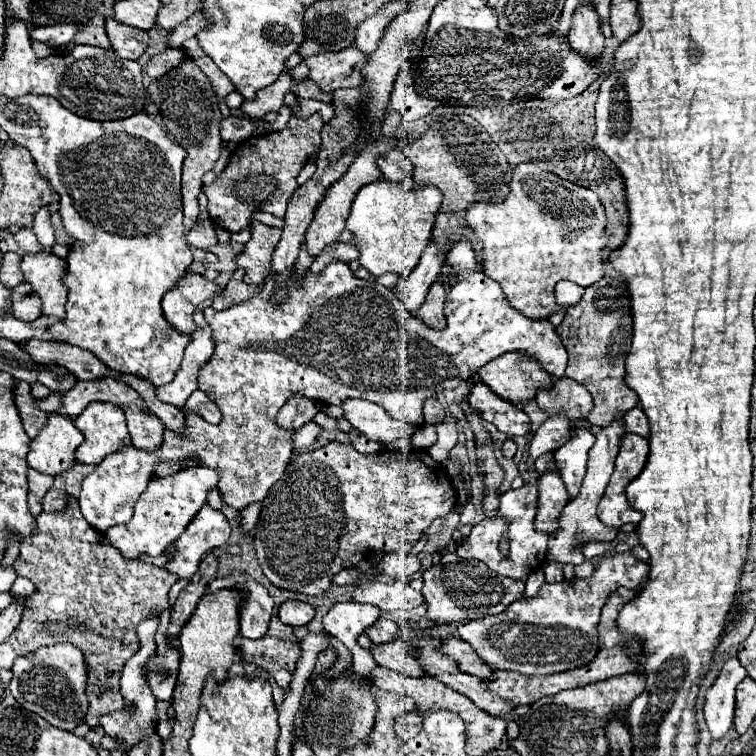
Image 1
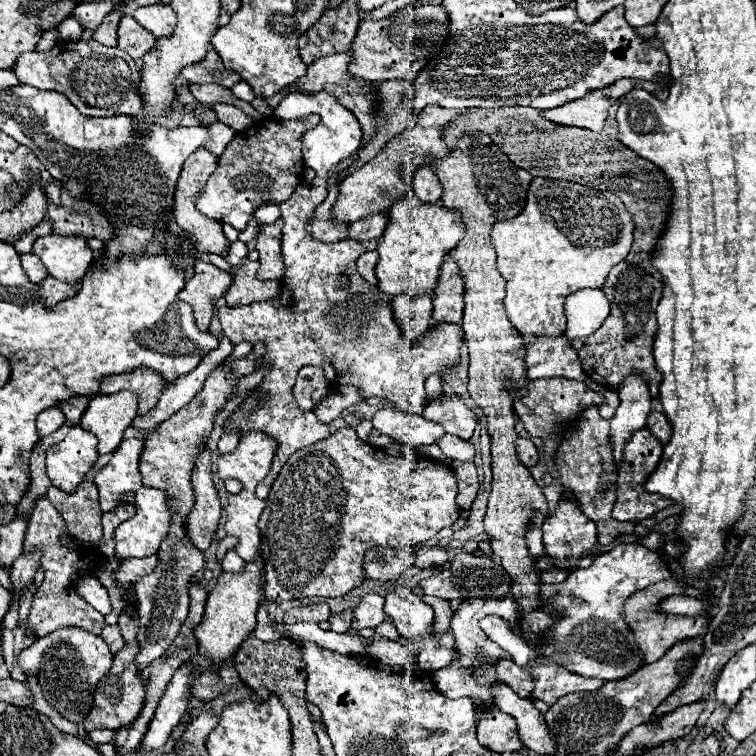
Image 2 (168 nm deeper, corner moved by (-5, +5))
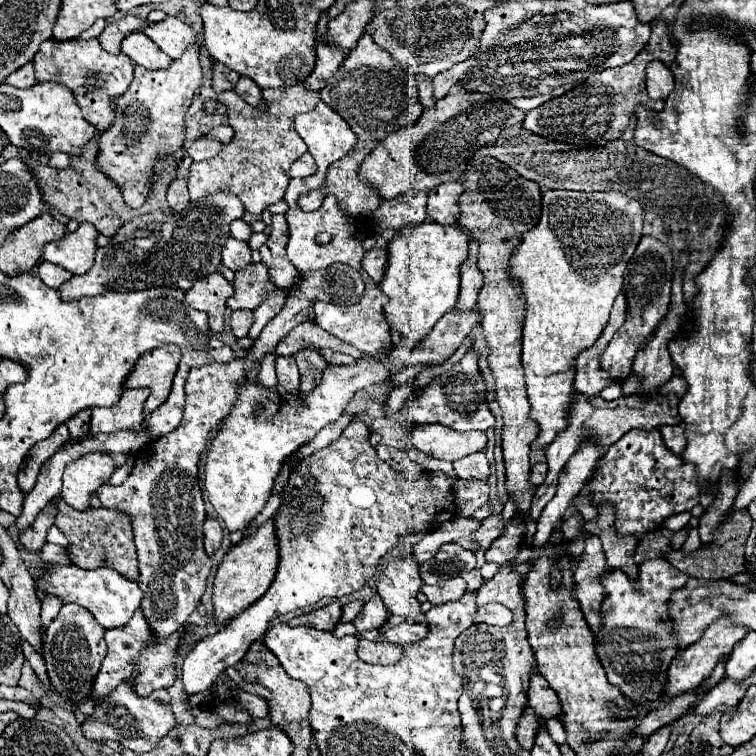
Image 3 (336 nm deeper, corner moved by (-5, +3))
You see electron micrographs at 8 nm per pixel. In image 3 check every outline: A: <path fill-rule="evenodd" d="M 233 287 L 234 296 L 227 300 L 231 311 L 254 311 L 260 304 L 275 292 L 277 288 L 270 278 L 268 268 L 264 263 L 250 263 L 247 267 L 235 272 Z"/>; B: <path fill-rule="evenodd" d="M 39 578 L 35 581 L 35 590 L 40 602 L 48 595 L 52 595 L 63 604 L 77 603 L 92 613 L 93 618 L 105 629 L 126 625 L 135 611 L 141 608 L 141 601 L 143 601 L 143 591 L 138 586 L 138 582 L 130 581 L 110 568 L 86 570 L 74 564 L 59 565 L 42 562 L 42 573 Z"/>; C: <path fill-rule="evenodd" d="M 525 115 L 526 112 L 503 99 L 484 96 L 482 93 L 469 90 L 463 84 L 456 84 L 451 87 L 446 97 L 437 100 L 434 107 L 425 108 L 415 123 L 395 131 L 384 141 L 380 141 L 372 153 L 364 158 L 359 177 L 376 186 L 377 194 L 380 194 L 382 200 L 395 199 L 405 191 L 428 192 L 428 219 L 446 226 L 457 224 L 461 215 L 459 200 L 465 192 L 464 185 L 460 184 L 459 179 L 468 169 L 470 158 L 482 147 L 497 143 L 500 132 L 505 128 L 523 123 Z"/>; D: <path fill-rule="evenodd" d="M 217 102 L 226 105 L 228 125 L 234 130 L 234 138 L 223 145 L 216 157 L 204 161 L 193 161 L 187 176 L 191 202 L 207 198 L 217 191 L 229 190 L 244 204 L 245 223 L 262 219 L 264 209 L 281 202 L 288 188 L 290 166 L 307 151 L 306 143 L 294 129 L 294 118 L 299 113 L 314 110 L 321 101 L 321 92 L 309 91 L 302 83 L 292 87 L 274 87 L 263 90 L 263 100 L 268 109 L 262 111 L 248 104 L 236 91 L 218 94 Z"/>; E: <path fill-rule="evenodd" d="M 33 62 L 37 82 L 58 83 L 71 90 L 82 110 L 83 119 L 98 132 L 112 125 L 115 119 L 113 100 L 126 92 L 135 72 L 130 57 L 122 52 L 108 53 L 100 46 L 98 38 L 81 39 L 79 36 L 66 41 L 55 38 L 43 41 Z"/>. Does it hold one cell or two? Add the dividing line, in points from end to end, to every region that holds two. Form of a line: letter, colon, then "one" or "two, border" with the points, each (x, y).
A: one
B: one
C: two, border (458, 182), (456, 180), (442, 182), (428, 192)
D: one
E: one

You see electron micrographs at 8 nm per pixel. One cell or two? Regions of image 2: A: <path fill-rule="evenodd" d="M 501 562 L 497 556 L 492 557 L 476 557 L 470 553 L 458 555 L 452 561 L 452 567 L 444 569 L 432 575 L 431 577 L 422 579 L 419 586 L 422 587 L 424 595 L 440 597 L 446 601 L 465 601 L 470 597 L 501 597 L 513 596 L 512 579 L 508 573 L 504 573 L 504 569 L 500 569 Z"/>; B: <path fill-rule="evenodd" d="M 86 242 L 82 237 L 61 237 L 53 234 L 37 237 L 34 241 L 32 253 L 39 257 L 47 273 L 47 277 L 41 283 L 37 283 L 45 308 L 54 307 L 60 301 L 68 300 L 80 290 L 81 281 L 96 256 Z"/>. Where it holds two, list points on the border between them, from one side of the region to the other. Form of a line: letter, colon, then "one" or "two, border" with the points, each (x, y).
A: one
B: two, border (47, 276), (52, 276), (68, 284), (80, 282)

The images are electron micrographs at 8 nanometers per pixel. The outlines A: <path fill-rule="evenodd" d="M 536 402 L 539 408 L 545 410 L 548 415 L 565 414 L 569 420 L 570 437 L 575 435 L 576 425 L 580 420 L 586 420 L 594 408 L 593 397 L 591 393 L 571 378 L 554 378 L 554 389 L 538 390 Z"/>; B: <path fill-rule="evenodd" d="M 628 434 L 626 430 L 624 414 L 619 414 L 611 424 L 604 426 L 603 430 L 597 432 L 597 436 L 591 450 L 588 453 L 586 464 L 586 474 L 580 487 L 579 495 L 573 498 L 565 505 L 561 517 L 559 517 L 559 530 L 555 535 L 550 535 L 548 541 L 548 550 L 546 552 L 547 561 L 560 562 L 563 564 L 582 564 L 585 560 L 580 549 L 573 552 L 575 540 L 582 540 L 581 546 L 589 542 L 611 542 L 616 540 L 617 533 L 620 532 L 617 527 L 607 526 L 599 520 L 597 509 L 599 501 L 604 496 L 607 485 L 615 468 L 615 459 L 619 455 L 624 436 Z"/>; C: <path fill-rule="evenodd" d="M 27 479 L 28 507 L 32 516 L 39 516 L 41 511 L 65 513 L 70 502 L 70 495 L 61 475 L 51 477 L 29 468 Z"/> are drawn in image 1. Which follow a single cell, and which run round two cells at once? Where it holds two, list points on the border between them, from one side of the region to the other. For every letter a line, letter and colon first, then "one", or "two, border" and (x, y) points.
A: one
B: one
C: two, border (54, 477), (50, 487), (42, 497), (41, 507), (43, 510)

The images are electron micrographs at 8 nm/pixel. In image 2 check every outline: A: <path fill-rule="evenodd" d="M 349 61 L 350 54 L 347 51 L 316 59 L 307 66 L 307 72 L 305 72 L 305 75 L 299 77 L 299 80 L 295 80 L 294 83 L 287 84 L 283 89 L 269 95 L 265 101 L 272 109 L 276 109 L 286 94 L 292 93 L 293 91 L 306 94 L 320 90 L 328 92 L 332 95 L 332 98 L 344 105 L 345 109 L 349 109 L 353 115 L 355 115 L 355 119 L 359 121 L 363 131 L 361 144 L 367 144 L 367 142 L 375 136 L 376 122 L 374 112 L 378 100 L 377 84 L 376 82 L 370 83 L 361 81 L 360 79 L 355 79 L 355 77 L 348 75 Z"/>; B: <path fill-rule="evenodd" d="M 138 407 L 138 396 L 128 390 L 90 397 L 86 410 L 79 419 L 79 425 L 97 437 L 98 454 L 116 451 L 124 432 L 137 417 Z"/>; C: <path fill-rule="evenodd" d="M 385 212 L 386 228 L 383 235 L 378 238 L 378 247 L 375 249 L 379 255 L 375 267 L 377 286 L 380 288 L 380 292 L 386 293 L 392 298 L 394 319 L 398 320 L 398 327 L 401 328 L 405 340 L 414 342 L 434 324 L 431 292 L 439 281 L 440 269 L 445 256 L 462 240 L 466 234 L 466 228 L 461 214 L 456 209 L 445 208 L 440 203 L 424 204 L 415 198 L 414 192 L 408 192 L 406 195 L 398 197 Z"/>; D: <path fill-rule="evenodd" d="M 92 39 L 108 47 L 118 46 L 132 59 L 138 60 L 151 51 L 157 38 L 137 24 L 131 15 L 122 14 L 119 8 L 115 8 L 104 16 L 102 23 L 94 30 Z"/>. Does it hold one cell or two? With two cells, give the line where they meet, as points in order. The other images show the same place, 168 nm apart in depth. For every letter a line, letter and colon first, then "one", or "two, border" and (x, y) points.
A: one
B: one
C: two, border (430, 292), (418, 291), (413, 295), (401, 293), (392, 298)
D: two, border (123, 14), (119, 19), (116, 29), (117, 45)

